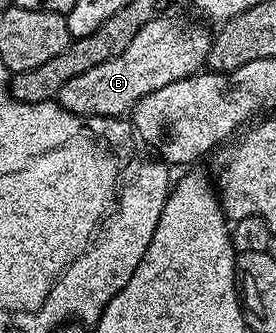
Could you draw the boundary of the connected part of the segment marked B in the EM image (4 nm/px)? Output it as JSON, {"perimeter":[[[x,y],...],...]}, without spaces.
{"perimeter":[[[162,17],[155,21],[147,21],[147,25],[143,25],[143,29],[135,33],[131,45],[127,45],[127,49],[119,53],[119,57],[111,57],[111,61],[103,61],[103,65],[95,65],[95,69],[87,69],[87,73],[71,77],[71,81],[67,81],[63,89],[59,89],[56,102],[60,103],[63,109],[80,115],[82,119],[112,121],[128,116],[134,105],[147,93],[155,93],[155,89],[163,89],[163,85],[171,85],[171,81],[198,74],[209,62],[210,32],[205,32],[201,27],[180,27],[171,20],[172,18]]]}

